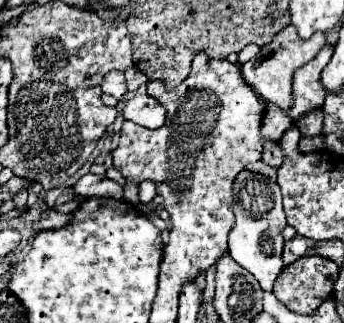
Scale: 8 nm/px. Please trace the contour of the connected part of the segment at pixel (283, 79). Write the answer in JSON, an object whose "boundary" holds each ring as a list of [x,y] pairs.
{"boundary":[[[286,26],[284,30],[280,30],[274,40],[270,44],[266,44],[264,48],[260,48],[258,56],[248,60],[246,64],[242,64],[242,74],[246,84],[258,94],[262,96],[262,100],[276,104],[278,108],[282,108],[284,112],[292,110],[292,74],[302,68],[304,64],[308,64],[326,44],[324,34],[316,34],[310,40],[300,40],[296,36],[296,28]]]}

